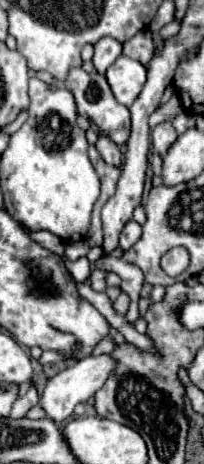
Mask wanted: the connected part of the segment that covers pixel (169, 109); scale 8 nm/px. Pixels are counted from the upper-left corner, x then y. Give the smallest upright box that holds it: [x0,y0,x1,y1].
[150,94,184,126]

